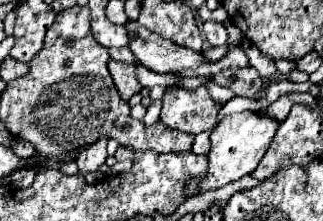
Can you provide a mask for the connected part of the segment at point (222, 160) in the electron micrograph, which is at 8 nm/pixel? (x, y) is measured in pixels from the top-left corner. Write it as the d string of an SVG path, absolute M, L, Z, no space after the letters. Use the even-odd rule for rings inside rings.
M238 112L238 114L226 116L210 134L210 152L206 156L208 172L198 184L198 194L222 188L224 184L230 184L250 174L258 166L260 158L264 156L276 128L278 128L278 122L274 118L258 116L256 112Z

